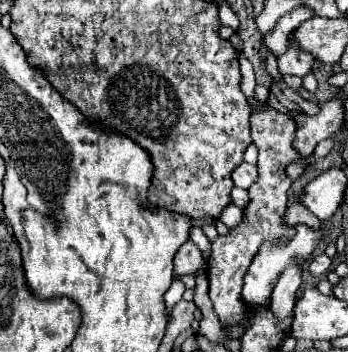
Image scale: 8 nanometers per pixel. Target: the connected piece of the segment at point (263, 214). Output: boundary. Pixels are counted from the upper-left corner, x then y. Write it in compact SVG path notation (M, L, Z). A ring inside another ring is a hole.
M262 104L258 110L252 108L252 142L258 146L258 178L250 186L248 196L250 202L242 210L242 220L238 226L230 228L226 236L218 236L212 242L212 252L208 258L208 282L210 282L210 300L214 304L214 312L218 314L222 324L238 324L248 318L248 308L244 306L240 292L242 292L242 278L258 252L260 244L266 240L276 240L280 236L294 236L292 228L282 228L282 214L286 212L286 192L292 186L292 178L286 174L286 168L292 162L304 160L304 156L294 148L294 134L296 122L282 114L280 110Z

